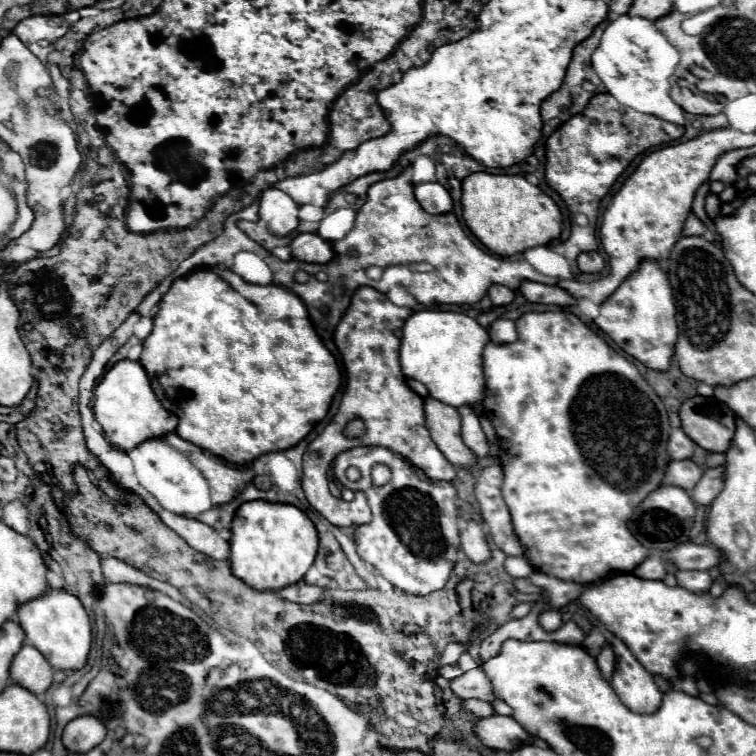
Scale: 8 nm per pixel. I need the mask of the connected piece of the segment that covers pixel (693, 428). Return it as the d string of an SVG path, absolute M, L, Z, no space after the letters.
M691 397L679 407L681 429L699 447L725 453L735 433L735 413L715 397Z

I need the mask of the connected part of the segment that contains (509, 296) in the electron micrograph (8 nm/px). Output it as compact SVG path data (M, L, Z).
M495 285L489 289L489 299L493 305L509 305L513 301L513 291L505 285Z

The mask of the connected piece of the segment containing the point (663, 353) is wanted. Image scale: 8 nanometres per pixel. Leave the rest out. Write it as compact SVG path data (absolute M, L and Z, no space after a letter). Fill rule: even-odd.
M643 259L639 267L613 291L613 295L599 305L599 315L593 323L645 367L667 371L677 341L677 321L669 277L659 261Z

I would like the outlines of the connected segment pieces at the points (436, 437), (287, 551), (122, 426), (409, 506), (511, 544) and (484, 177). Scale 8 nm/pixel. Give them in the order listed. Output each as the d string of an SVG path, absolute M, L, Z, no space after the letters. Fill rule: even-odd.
M425 397L425 419L427 419L427 429L431 431L431 439L435 445L441 449L441 453L457 467L467 467L473 469L475 465L475 455L471 453L469 447L461 441L457 427L461 423L459 413L455 407L439 403L437 399Z
M249 501L237 509L229 545L233 575L257 591L277 591L301 581L319 547L317 529L301 509L269 501Z
M117 361L97 383L95 387L95 419L101 423L103 431L111 439L111 443L123 451L137 447L141 441L149 437L159 437L173 433L177 427L177 417L171 415L153 393L147 371L139 361Z
M355 447L335 459L337 481L367 495L373 521L355 527L355 547L363 561L371 563L381 577L409 595L429 595L443 589L457 561L459 527L457 527L457 491L449 481L429 481L419 475L403 457L383 447ZM383 463L391 469L391 481L383 487L371 485L371 467ZM355 465L361 471L359 481L349 481L345 469Z
M501 465L485 467L475 481L475 499L481 507L481 517L495 545L507 555L525 555L523 545L513 533L509 509L501 497L503 471Z
M471 173L462 181L461 205L465 223L473 235L501 257L523 253L525 249L547 245L561 233L561 211L557 203L531 185L523 175L493 175Z

